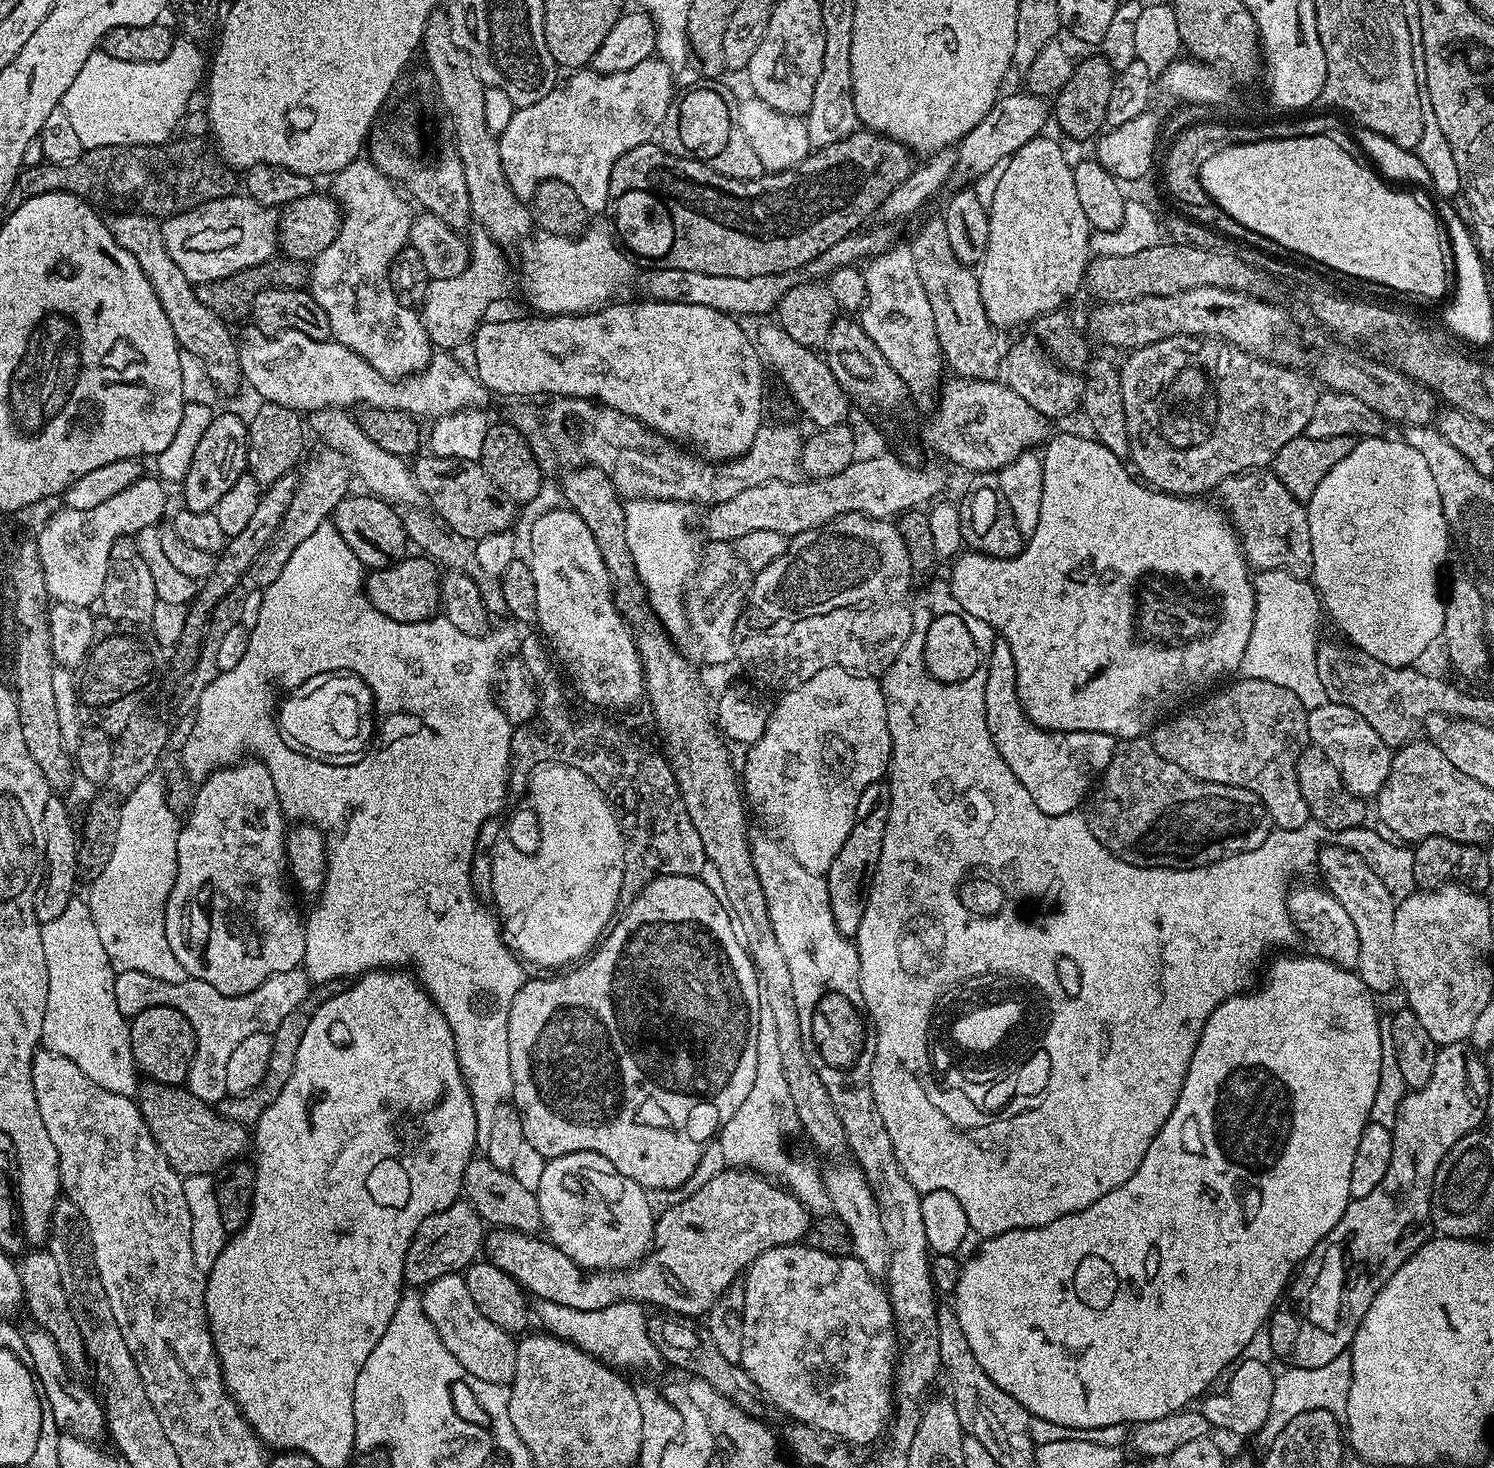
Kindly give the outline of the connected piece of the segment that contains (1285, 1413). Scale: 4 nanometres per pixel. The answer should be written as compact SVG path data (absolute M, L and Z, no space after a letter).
M1351 1351L1338 1354L1326 1366L1314 1366L1313 1368L1283 1369L1285 1372L1274 1379L1274 1394L1270 1398L1270 1414L1266 1418L1262 1432L1265 1437L1271 1438L1280 1431L1282 1425L1290 1422L1298 1414L1302 1414L1305 1408L1328 1408L1330 1411L1340 1414L1348 1407L1348 1395L1350 1394L1350 1382L1352 1381L1352 1354Z

